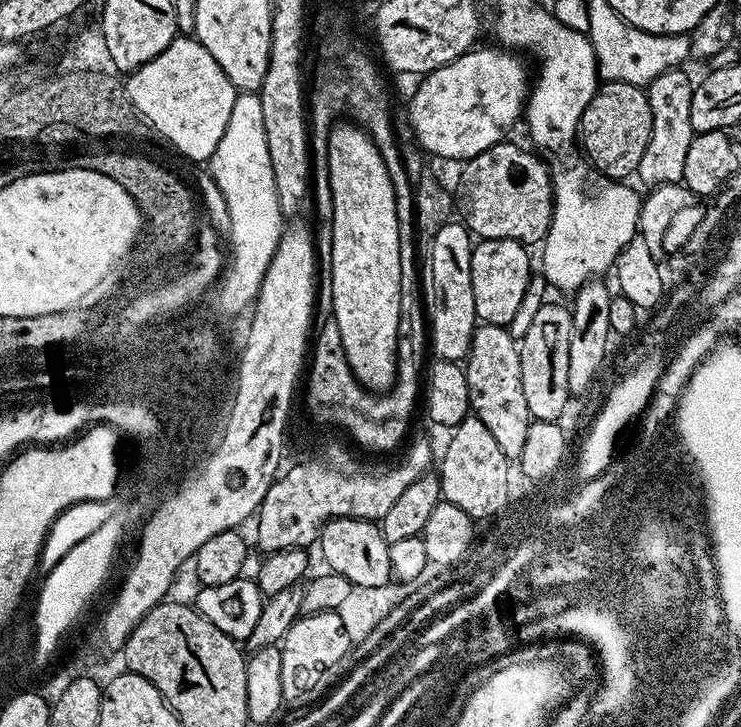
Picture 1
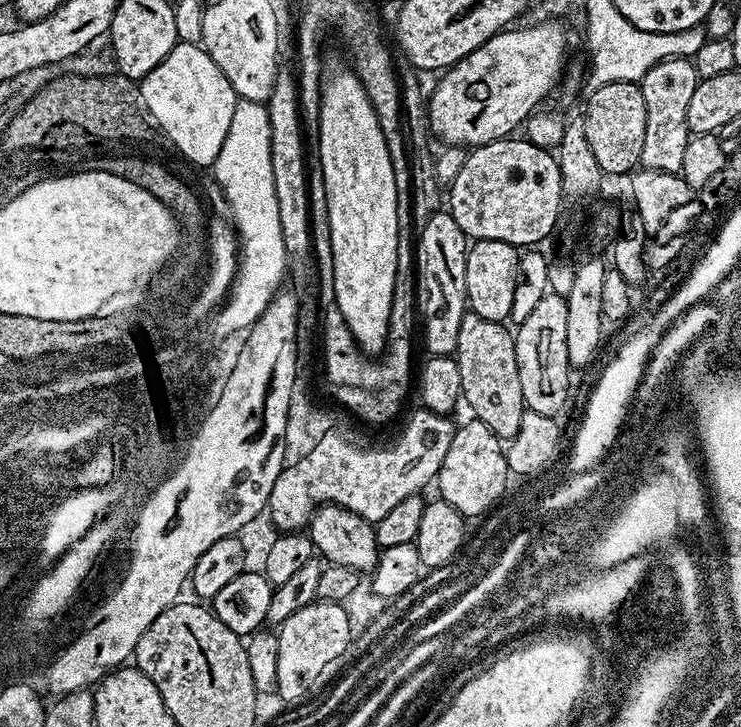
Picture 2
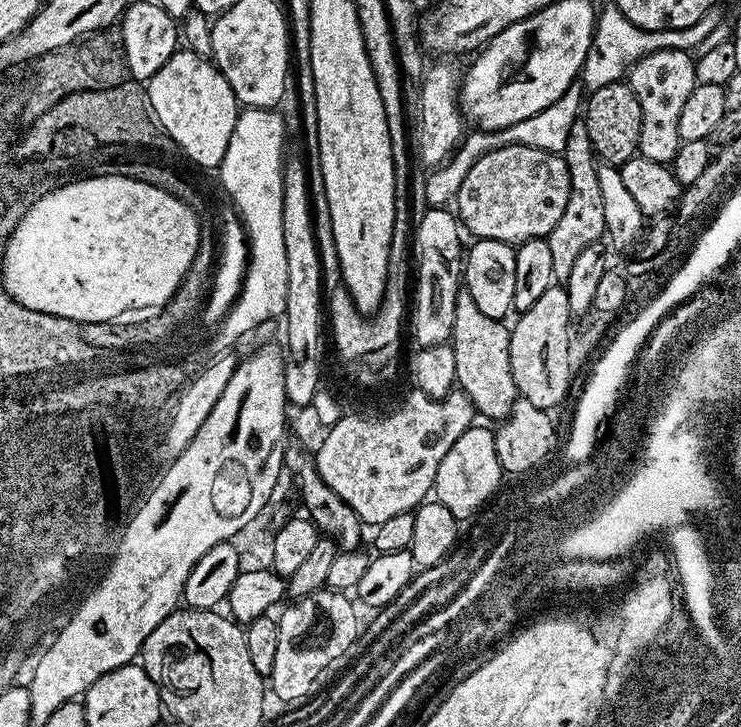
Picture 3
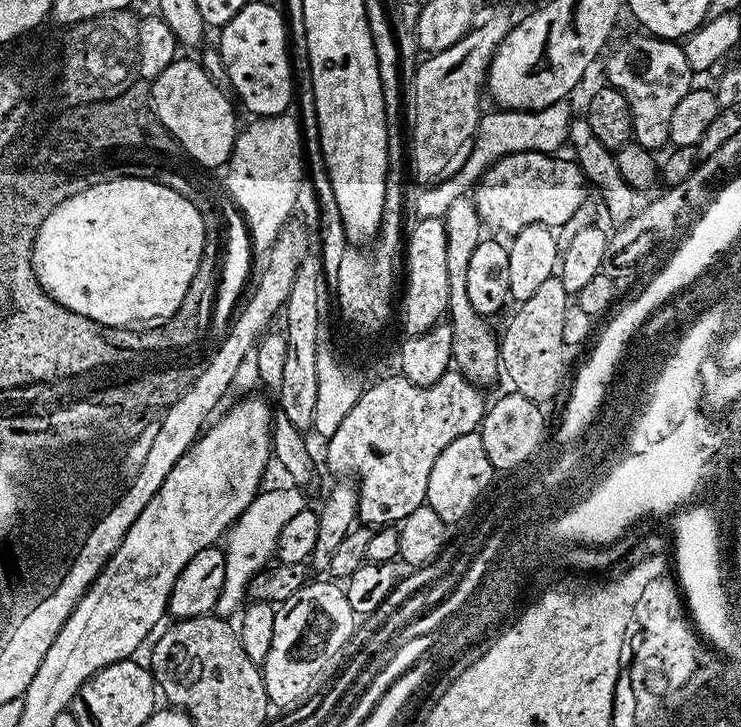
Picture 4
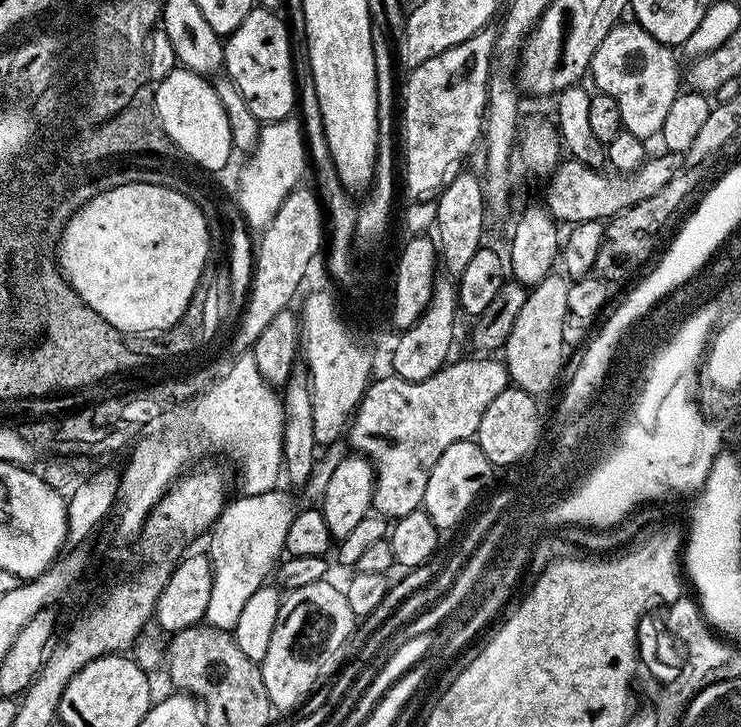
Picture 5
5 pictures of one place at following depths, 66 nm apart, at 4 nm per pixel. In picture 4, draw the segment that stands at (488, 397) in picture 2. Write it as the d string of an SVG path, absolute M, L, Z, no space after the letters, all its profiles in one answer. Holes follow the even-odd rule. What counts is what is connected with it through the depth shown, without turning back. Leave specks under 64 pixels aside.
M467 195L451 203L450 210L443 217L446 230L446 272L450 278L450 298L447 319L452 326L452 358L455 367L470 383L477 386L492 384L502 376L500 341L497 333L492 333L489 321L474 306L466 295L466 269L470 267L470 257L478 250L482 239L482 223L475 202Z

